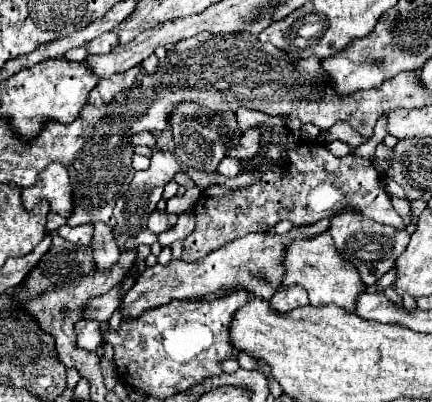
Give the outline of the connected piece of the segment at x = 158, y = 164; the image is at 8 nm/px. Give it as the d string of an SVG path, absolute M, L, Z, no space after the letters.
M158 150L158 154L152 156L152 164L148 170L142 170L138 172L136 178L132 178L132 184L130 184L130 190L126 194L122 194L122 198L116 202L114 206L114 220L116 220L116 226L114 226L114 238L116 238L116 244L122 248L124 242L132 236L136 236L140 230L146 228L146 214L150 214L156 204L160 202L162 198L162 190L164 190L164 184L170 182L178 172L182 172L182 164L178 162L178 158L172 154L172 152L166 152L166 150Z

